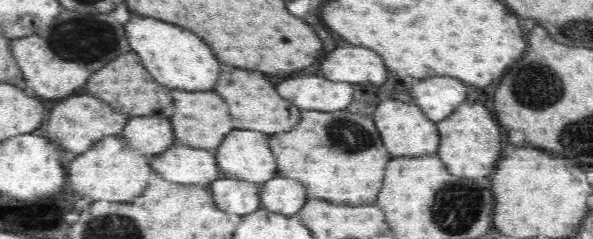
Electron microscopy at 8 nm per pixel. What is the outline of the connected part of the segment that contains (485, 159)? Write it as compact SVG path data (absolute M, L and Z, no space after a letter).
M464 103L443 121L436 123L440 143L436 153L440 156L448 173L456 177L488 177L494 173L500 159L500 127L490 115L490 111L480 103Z

